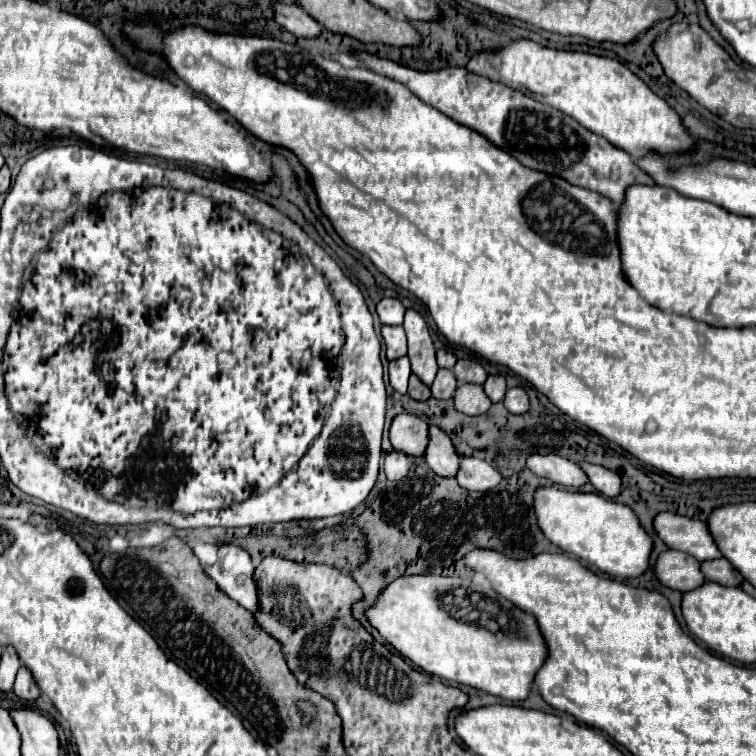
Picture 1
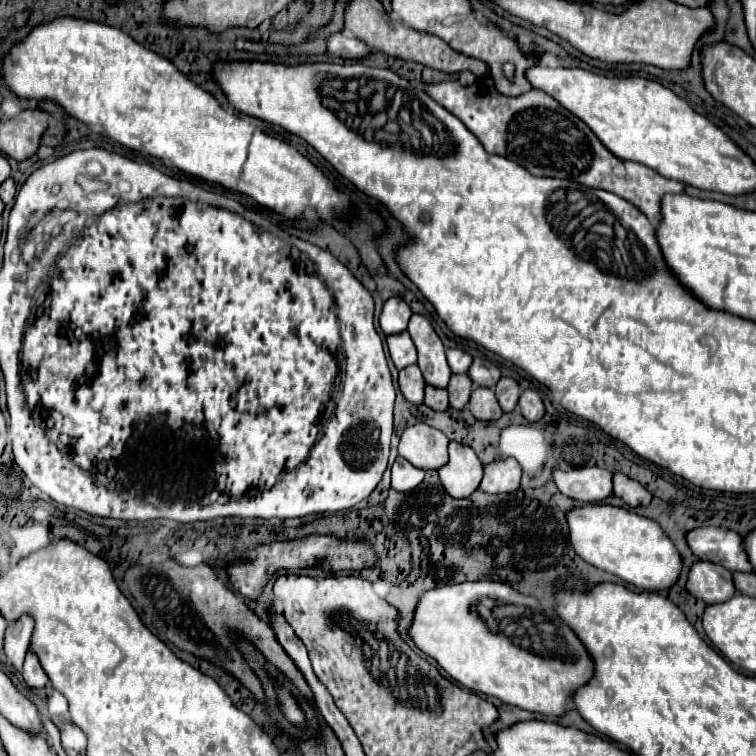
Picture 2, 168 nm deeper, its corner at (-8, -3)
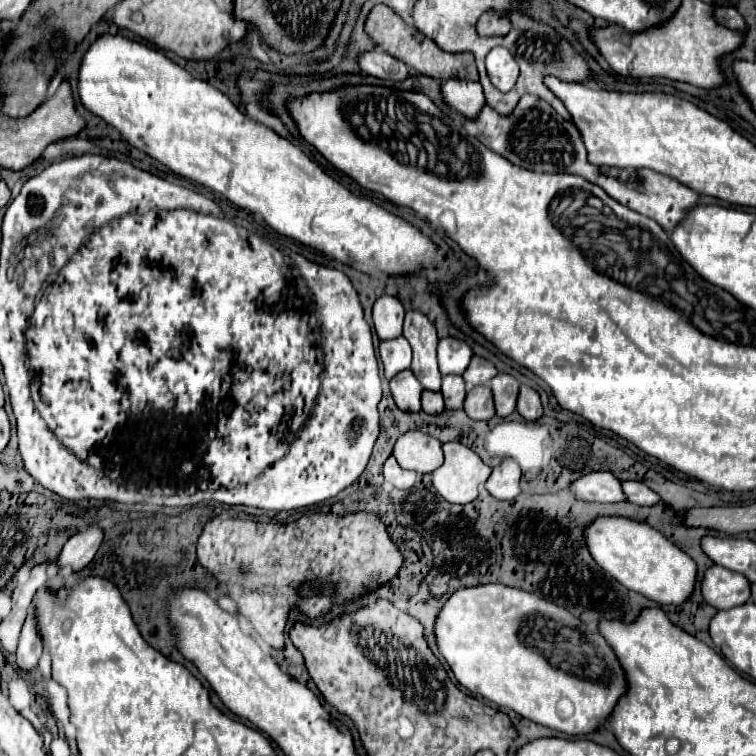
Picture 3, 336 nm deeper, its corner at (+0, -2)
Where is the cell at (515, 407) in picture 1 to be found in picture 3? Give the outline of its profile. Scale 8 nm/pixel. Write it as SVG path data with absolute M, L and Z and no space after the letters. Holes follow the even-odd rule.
M521 386L519 400L517 400L517 412L529 422L539 420L543 416L543 406L541 406L541 398L539 398L537 390L533 390L529 386Z

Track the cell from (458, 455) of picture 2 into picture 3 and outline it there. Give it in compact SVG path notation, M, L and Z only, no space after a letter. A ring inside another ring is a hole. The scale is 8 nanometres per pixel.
M461 442L443 444L445 464L433 472L435 490L451 504L469 504L477 498L479 486L489 478L491 468Z

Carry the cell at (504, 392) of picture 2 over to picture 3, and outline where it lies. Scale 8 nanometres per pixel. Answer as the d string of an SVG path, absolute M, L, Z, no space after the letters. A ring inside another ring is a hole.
M497 374L491 380L491 390L493 390L493 398L495 398L497 416L499 418L509 416L515 410L515 404L517 404L519 382L509 374Z

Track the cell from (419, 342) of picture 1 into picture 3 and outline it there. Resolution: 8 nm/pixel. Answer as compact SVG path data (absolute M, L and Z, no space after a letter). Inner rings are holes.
M417 310L407 312L403 336L413 348L411 372L425 390L441 390L441 372L437 368L437 332L429 318Z

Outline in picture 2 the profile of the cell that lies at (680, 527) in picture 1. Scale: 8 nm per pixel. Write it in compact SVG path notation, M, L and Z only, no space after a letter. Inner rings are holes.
M697 527L685 535L697 559L717 563L729 571L751 571L751 563L741 547L741 535L721 527Z

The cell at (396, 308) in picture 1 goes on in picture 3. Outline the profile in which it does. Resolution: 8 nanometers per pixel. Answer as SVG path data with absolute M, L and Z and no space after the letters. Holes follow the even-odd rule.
M383 294L377 298L373 306L373 324L379 340L391 340L401 336L401 326L403 326L403 304L395 296Z

